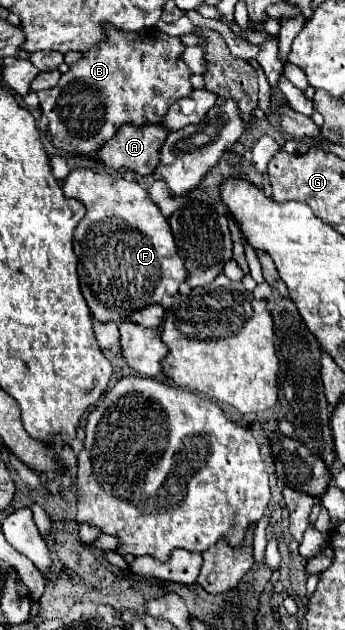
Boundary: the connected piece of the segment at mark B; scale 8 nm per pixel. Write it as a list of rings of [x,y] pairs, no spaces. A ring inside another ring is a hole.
[[[114,25],[106,29],[106,41],[88,49],[80,61],[70,65],[70,71],[64,73],[54,89],[40,91],[40,111],[48,117],[48,129],[52,133],[52,143],[56,149],[62,149],[72,155],[90,155],[94,157],[96,151],[114,137],[120,125],[152,125],[160,123],[170,105],[182,97],[192,93],[190,75],[192,71],[180,59],[184,45],[180,37],[170,37],[160,33],[158,29],[142,29],[142,33],[122,33],[116,31]]]

